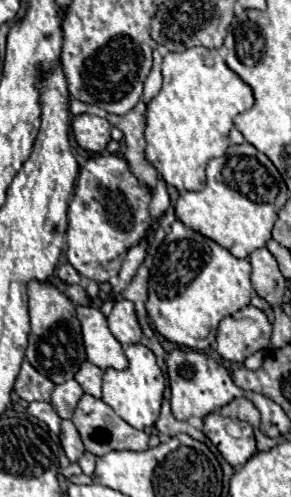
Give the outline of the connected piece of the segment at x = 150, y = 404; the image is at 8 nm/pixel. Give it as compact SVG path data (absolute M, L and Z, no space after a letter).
M132 344L124 348L124 354L128 358L126 370L104 370L104 382L102 382L102 400L130 426L144 430L146 426L154 426L160 414L160 402L166 388L166 380L162 370L156 366L156 356L152 350L148 350L142 344Z

